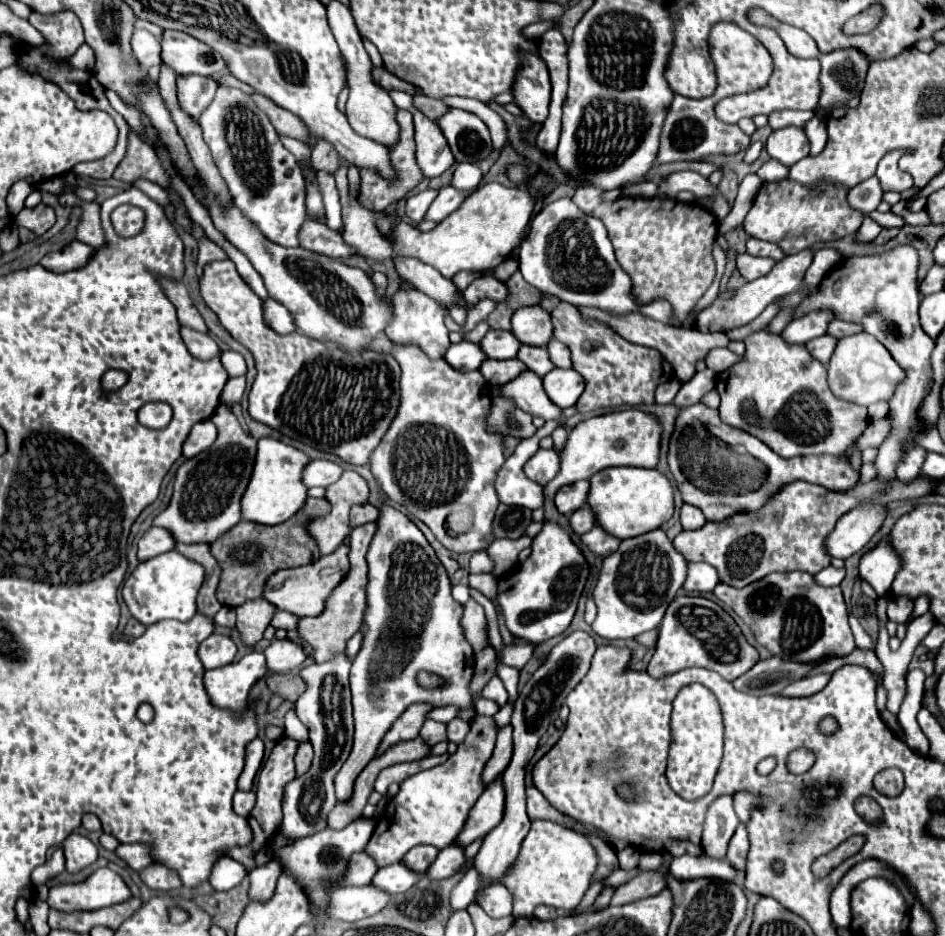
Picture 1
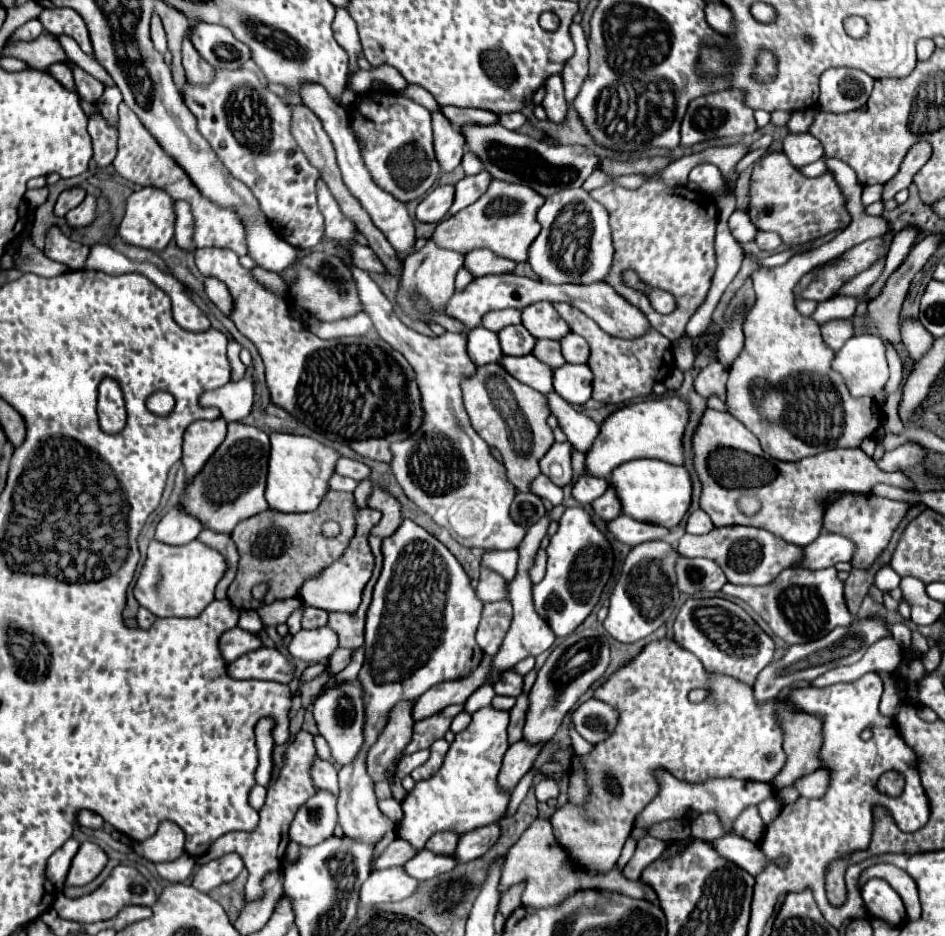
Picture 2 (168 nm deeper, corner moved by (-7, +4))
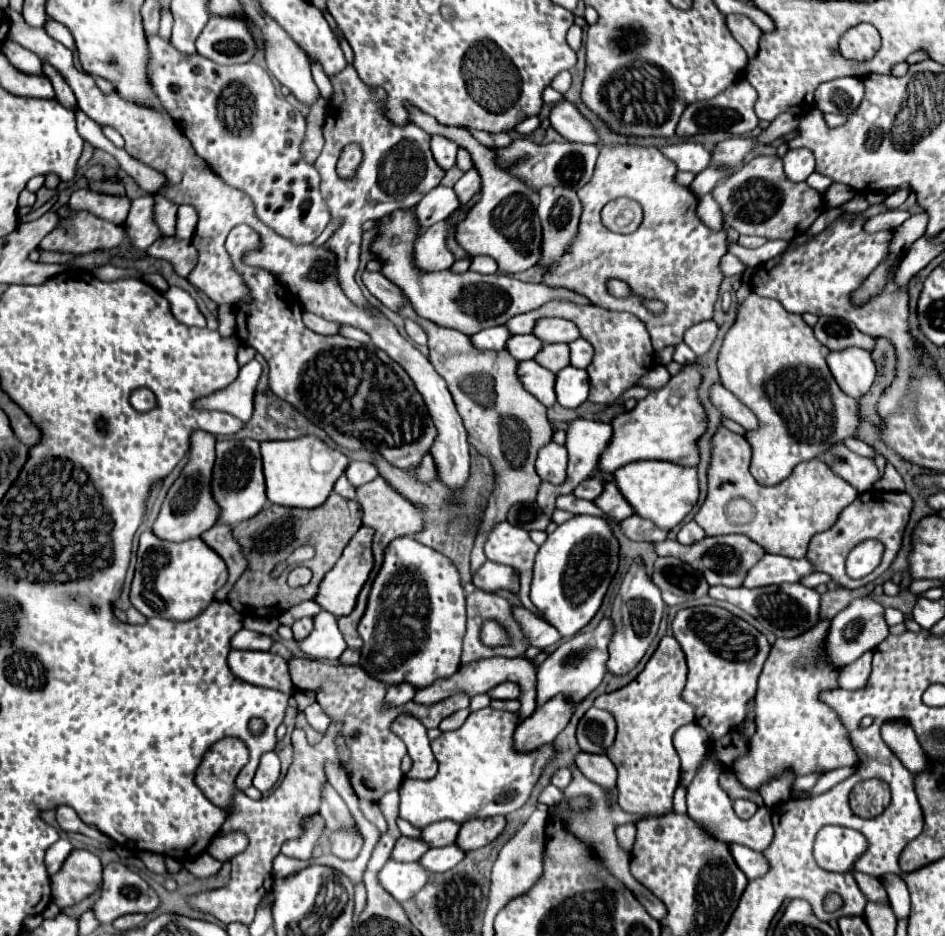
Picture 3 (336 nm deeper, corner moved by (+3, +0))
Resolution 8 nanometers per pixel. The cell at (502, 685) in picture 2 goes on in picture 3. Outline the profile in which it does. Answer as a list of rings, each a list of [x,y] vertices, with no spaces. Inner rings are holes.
[[[502,682],[498,686],[494,686],[492,690],[488,690],[490,698],[500,698],[500,700],[510,700],[510,698],[518,698],[520,688],[512,682]]]

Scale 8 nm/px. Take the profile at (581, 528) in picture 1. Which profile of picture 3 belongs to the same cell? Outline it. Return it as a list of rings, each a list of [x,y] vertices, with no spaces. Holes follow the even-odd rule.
[[[614,480],[604,482],[604,492],[594,500],[594,504],[596,504],[606,516],[614,518],[616,522],[620,522],[620,520],[624,520],[624,518],[628,518],[628,516],[634,514],[632,508],[630,508],[630,504],[624,500],[624,496],[620,494],[620,490],[616,488]]]

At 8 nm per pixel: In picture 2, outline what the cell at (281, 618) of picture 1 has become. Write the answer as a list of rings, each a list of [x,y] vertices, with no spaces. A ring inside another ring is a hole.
[[[306,608],[304,618],[302,618],[302,628],[320,628],[328,624],[328,612],[320,608]]]

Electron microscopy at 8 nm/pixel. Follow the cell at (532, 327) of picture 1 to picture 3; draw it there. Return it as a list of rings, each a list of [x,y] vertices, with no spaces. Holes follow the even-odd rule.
[[[538,318],[532,334],[542,340],[544,344],[554,344],[554,342],[572,342],[580,336],[576,326],[568,320],[562,318]]]

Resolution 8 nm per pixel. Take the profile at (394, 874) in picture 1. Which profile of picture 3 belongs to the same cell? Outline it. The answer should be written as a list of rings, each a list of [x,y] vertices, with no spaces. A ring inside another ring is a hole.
[[[452,844],[452,846],[444,846],[444,848],[430,848],[418,860],[418,864],[422,868],[426,868],[428,872],[438,874],[438,872],[446,872],[446,870],[454,868],[462,858],[464,858],[464,852],[458,850],[456,844]]]

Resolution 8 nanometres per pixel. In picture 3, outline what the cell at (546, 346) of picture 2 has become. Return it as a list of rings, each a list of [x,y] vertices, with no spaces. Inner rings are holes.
[[[544,344],[534,360],[550,372],[558,372],[568,366],[568,344]]]

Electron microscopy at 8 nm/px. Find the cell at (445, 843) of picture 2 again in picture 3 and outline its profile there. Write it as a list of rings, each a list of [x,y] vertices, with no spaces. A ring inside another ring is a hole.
[[[436,822],[432,826],[426,826],[420,834],[420,840],[426,842],[430,848],[442,848],[442,846],[450,846],[456,842],[456,834],[458,834],[460,826],[456,826],[454,822]]]

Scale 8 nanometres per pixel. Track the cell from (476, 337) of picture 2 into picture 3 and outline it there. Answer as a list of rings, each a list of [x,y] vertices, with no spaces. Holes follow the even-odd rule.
[[[496,326],[496,328],[484,328],[478,334],[472,334],[470,342],[476,350],[504,350],[508,338],[510,338],[508,330],[504,330],[504,326]]]

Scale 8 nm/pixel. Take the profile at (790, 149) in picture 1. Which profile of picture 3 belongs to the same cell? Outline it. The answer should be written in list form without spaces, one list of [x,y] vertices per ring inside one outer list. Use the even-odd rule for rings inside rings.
[[[792,148],[782,158],[784,172],[788,180],[802,182],[808,178],[808,174],[814,172],[814,154],[808,148]]]

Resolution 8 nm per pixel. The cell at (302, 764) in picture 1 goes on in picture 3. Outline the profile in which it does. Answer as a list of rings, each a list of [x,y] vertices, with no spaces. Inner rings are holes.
[[[324,784],[324,788],[322,788],[320,816],[324,818],[326,828],[330,828],[330,830],[354,828],[354,820],[352,820],[348,806],[344,804],[344,800],[338,796],[338,792],[330,784]]]

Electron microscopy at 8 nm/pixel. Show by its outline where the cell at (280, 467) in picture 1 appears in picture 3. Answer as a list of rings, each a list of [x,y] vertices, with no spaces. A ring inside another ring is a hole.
[[[316,436],[262,442],[260,450],[264,460],[266,496],[272,504],[286,508],[316,508],[324,504],[328,494],[332,492],[334,482],[344,474],[344,466],[348,466],[350,462],[340,450],[328,448]]]

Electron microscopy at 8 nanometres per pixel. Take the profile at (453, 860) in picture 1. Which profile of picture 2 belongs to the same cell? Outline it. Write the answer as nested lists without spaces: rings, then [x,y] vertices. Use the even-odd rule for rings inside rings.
[[[498,824],[484,826],[484,830],[472,830],[470,834],[462,834],[454,856],[458,862],[470,862],[470,860],[482,856],[486,850],[490,850],[490,846],[494,846],[498,842],[498,838],[500,838]]]

